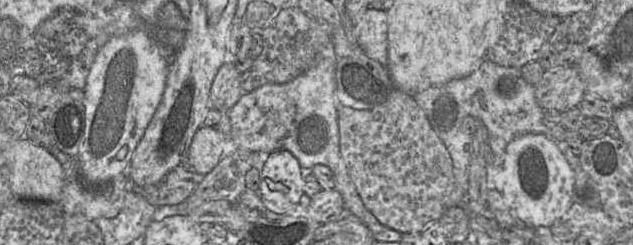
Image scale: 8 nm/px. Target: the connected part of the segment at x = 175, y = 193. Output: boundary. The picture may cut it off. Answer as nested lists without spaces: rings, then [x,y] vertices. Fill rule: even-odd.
[[[178,165],[160,182],[135,189],[157,207],[180,204],[194,192],[203,177]]]

